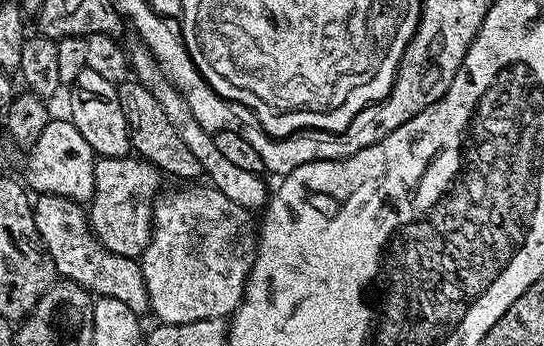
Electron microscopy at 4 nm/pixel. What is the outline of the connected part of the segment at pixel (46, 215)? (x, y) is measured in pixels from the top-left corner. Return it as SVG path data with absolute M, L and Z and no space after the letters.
M40 195L37 200L32 208L32 216L38 243L48 252L52 264L56 266L57 276L72 280L93 296L109 295L122 301L122 305L126 305L126 309L138 317L144 317L144 314L147 316L150 311L148 294L139 262L125 255L110 253L110 249L103 247L93 235L85 212L76 200L61 195Z

